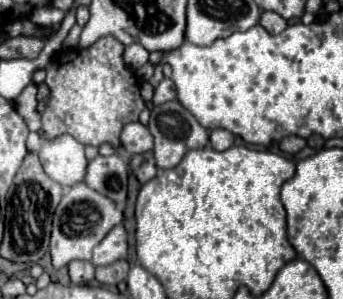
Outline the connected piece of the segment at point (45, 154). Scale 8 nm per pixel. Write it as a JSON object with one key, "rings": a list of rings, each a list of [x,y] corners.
{"rings":[[[64,134],[52,142],[44,142],[38,156],[46,174],[58,184],[72,186],[84,182],[88,160],[84,156],[84,146],[72,136]]]}

